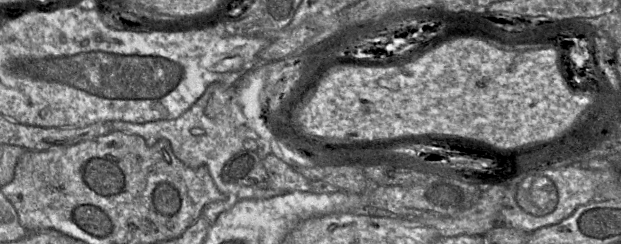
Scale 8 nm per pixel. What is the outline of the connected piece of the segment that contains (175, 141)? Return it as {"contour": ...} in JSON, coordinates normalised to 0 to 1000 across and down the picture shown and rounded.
{"contour":[[[341,340],[327,389],[291,475],[279,492],[253,492],[237,504],[213,504],[205,496],[180,500],[182,537],[227,557],[238,598],[246,598],[256,574],[269,574],[282,639],[306,689],[332,680],[348,754],[356,820],[335,832],[325,885],[340,918],[357,877],[370,861],[383,828],[403,816],[433,816],[461,791],[435,770],[417,775],[362,750],[356,725],[362,668],[378,631],[393,615],[393,570],[403,553],[398,496],[382,410],[380,357]]]}

